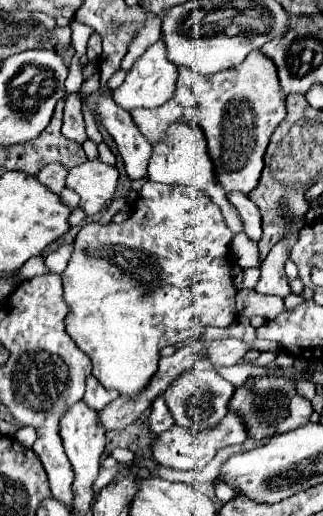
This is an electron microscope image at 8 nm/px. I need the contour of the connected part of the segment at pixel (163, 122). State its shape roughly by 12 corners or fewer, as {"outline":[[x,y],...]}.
{"outline":[[259,50],[203,76],[181,66],[157,108],[131,110],[151,144],[199,126],[217,182],[257,188],[285,114]]}

